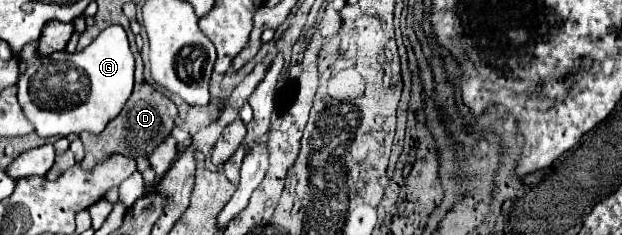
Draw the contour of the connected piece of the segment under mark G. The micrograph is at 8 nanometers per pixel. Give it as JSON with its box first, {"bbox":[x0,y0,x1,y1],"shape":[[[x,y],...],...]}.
{"bbox":[17,25,135,137],"shape":[[[111,25],[83,51],[83,53],[53,53],[49,57],[51,61],[65,61],[71,67],[83,71],[89,79],[89,95],[79,107],[67,107],[67,109],[51,109],[49,105],[43,105],[37,95],[33,95],[31,79],[41,67],[41,59],[37,59],[35,65],[27,69],[17,81],[19,87],[19,103],[27,115],[27,119],[33,123],[39,137],[67,137],[71,133],[101,133],[111,119],[115,119],[123,105],[127,103],[131,91],[133,91],[133,73],[135,73],[135,59],[129,49],[129,41],[125,35],[125,29],[119,25]]]}

